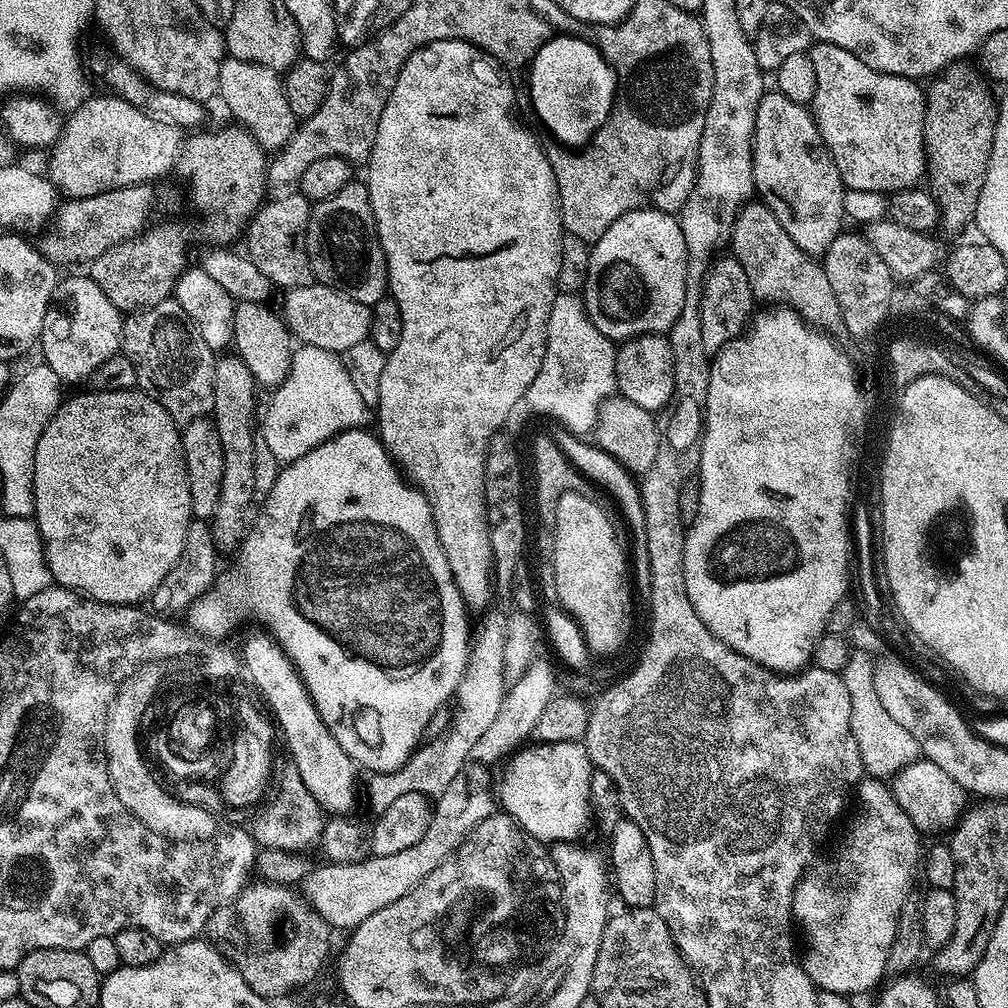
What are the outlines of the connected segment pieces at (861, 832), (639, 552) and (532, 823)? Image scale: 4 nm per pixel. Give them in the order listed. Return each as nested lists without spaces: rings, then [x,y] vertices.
[[[883,779],[861,780],[858,785],[858,800],[859,796],[860,813],[848,832],[848,860],[844,856],[838,857],[836,869],[825,880],[801,880],[792,899],[795,923],[804,927],[808,944],[812,947],[802,956],[806,974],[817,989],[834,991],[849,998],[855,997],[855,992],[868,992],[872,987],[875,989],[885,979],[887,955],[890,954],[891,942],[895,936],[899,910],[910,893],[908,883],[911,882],[912,875],[915,872],[917,874],[918,863],[922,858],[921,833],[914,822],[906,818],[902,806],[898,806]]]
[[[563,426],[555,427],[552,437],[555,443],[561,448],[562,453],[571,461],[573,466],[586,477],[592,479],[593,476],[598,478],[597,487],[603,491],[608,490],[611,496],[616,500],[627,524],[632,542],[632,552],[630,548],[630,562],[632,565],[632,578],[634,586],[644,595],[644,598],[651,597],[652,587],[650,586],[650,560],[649,550],[646,543],[646,524],[645,508],[642,506],[641,492],[639,483],[627,468],[622,467],[619,460],[616,460],[608,452],[603,451],[599,445],[586,443],[579,435],[572,433]]]
[[[532,742],[511,753],[508,765],[504,768],[504,777],[498,780],[498,804],[508,817],[528,833],[536,842],[575,841],[576,836],[590,822],[590,782],[594,765],[589,749],[580,742]]]

